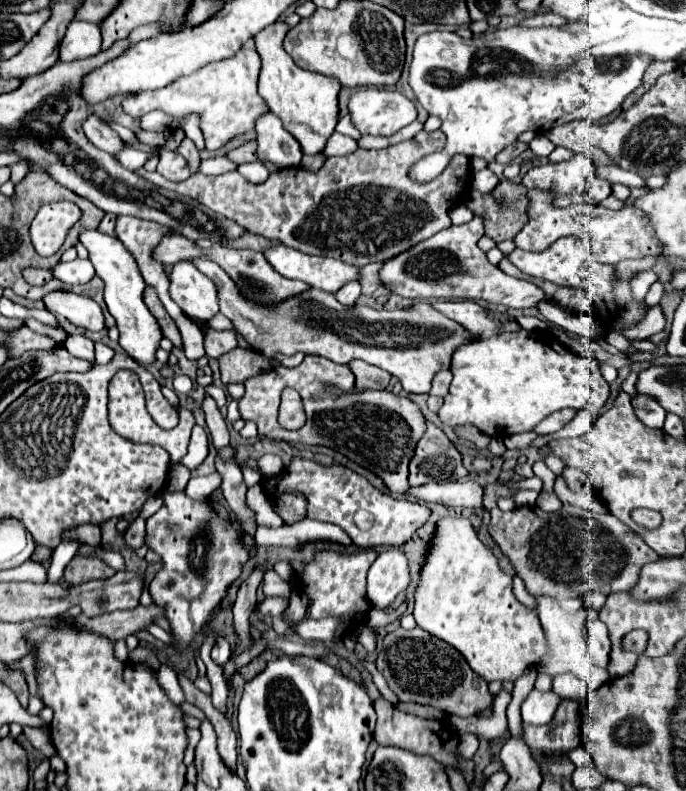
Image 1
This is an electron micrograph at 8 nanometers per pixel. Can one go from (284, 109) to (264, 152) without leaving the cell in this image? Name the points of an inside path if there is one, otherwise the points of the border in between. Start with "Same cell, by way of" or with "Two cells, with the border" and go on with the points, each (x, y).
Two cells, with the border (269, 111), (276, 114), (282, 120), (284, 128), (298, 140), (305, 155)

